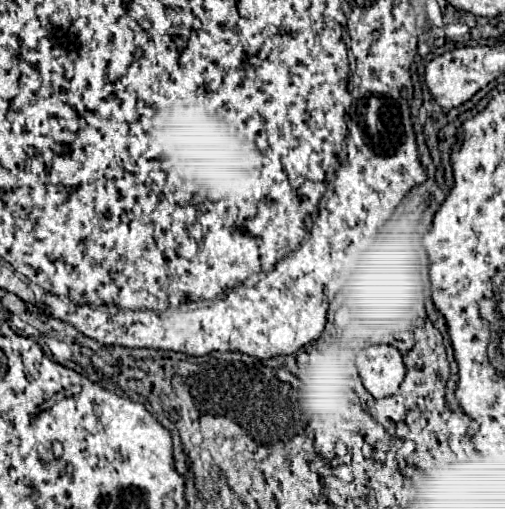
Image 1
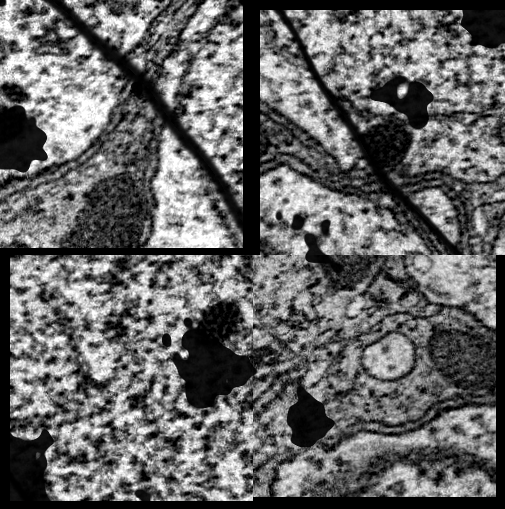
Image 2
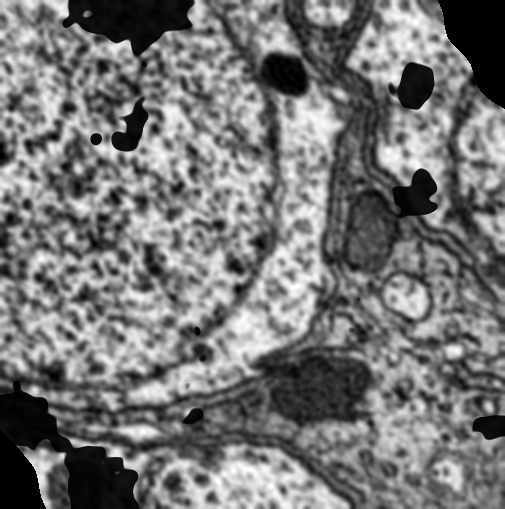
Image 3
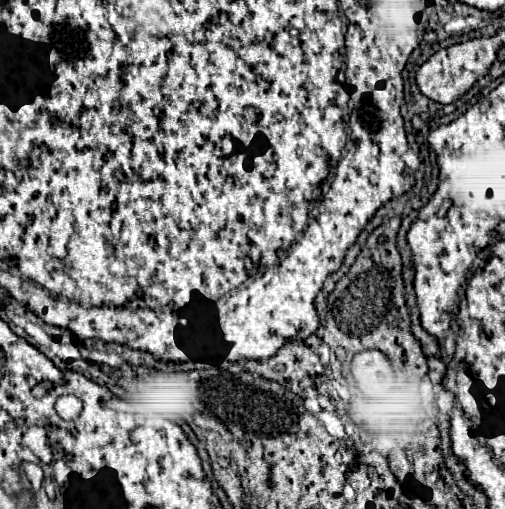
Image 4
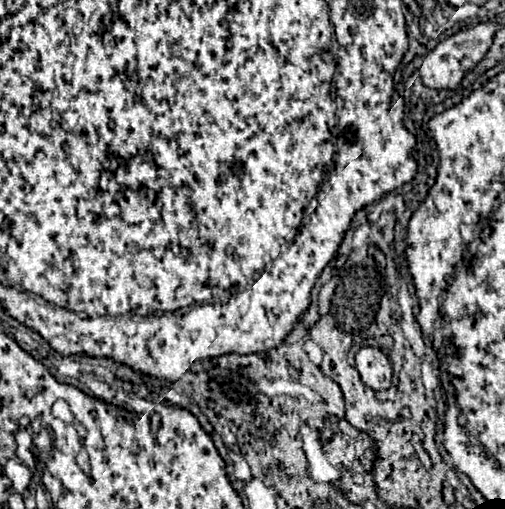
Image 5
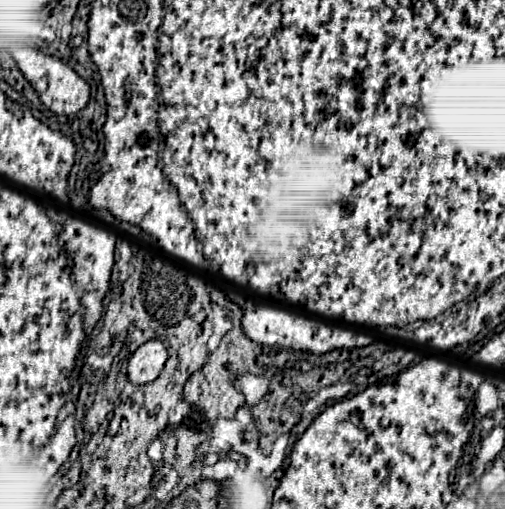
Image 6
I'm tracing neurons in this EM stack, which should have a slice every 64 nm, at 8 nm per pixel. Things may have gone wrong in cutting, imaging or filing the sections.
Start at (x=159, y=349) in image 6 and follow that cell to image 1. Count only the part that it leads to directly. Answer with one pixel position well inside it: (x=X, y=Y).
(x=382, y=367)

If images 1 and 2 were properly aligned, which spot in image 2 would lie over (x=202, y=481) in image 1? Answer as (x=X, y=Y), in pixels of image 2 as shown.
(x=25, y=187)

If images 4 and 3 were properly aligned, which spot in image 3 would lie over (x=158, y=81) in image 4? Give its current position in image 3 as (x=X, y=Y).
(x=77, y=144)

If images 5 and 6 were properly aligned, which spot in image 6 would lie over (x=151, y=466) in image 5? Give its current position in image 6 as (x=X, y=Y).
(x=365, y=461)

